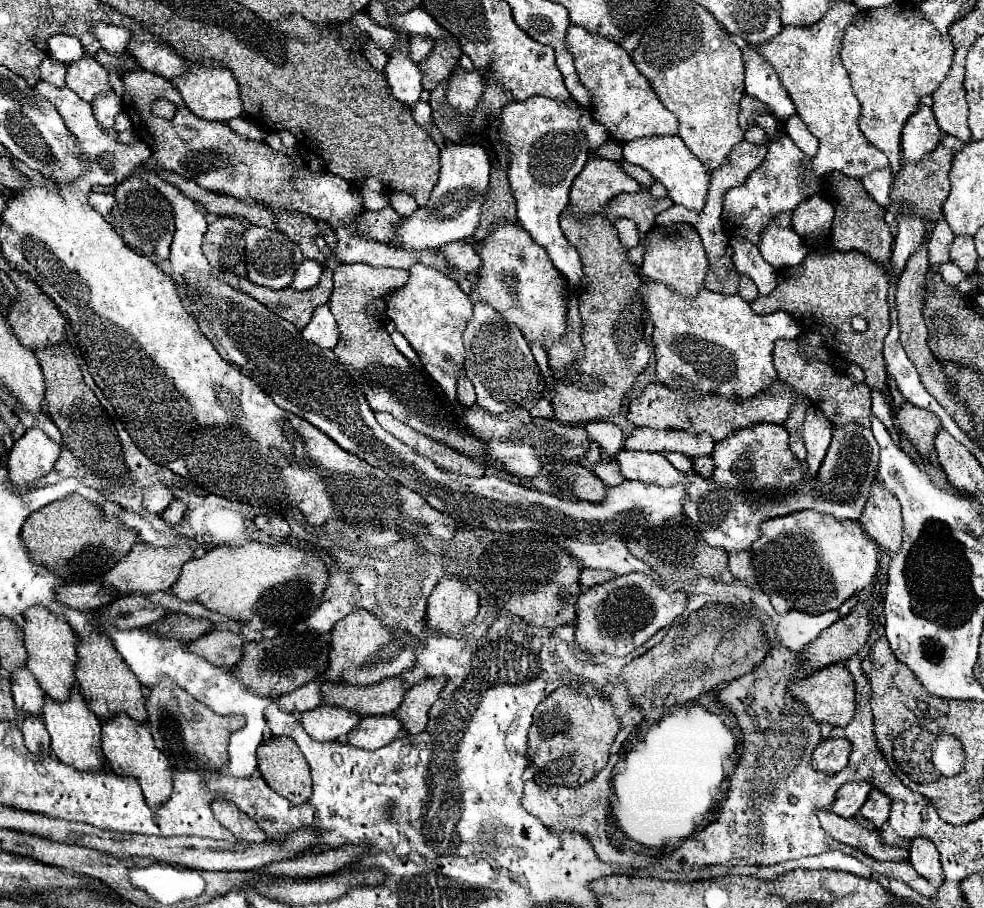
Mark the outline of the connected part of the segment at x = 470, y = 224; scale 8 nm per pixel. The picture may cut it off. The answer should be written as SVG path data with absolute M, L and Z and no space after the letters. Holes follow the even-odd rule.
M452 144L440 150L440 174L442 178L432 190L426 206L418 208L414 198L404 192L390 194L390 206L404 216L394 230L390 240L392 246L402 250L436 250L448 242L470 238L480 222L480 206L484 204L484 194L488 190L488 174L491 161L488 153L478 144ZM414 208L418 208L414 212ZM412 214L412 216L410 216Z

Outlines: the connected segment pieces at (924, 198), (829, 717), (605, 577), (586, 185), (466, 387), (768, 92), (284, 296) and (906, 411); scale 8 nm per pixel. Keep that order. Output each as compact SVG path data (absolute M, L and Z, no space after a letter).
M942 136L940 144L936 146L936 150L932 150L930 154L922 156L922 160L918 164L908 164L904 162L902 164L902 170L896 174L896 180L892 184L892 192L890 192L890 198L894 204L902 204L902 202L908 202L908 204L916 204L918 208L918 214L924 218L924 220L930 220L930 222L936 222L938 220L938 214L942 212L942 204L944 200L948 198L950 194L950 180L948 180L948 172L950 172L950 162L954 158L956 152L960 152L964 148L964 142L954 138L954 136Z
M844 664L826 666L814 674L810 674L808 678L792 680L786 692L790 698L804 704L806 710L810 712L810 716L814 718L814 722L818 722L818 724L826 722L826 724L834 724L834 726L836 724L848 726L848 722L854 716L854 680Z
M584 568L580 572L580 584L582 588L592 588L596 584L602 584L602 582L608 582L612 580L612 572L606 572L606 570L590 570L590 568Z
M592 156L572 184L568 210L574 212L576 218L600 214L606 208L606 200L612 200L620 192L638 190L640 184L630 178L618 162Z
M462 370L462 376L458 378L458 400L460 400L464 406L468 406L468 408L476 404L476 394L474 394L472 382L466 378L464 370Z
M748 44L742 52L744 52L742 60L746 72L746 92L764 102L780 122L786 122L790 116L794 116L794 104L786 88L778 80L774 68L764 60L764 56L758 54L756 46Z
M324 268L319 284L310 290L302 290L302 292L292 290L292 288L272 290L272 288L252 284L248 278L234 276L234 288L236 284L242 292L250 294L258 302L262 302L266 308L270 308L274 314L282 316L284 320L292 322L298 330L302 330L310 322L314 308L328 302L333 290L333 271Z
M892 378L888 380L888 390L894 400L894 410L896 410L896 420L898 420L900 432L914 444L916 452L926 462L930 462L930 458L934 454L934 436L942 428L938 416L914 406L914 404L908 404L908 400L904 400L904 396L900 396Z

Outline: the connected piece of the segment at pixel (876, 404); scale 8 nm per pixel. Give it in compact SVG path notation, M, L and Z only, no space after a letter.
M872 392L872 414L878 416L884 422L884 426L888 428L892 440L900 446L900 432L898 432L898 428L894 424L894 416L890 412L890 404L886 402L886 398L884 398L882 392Z

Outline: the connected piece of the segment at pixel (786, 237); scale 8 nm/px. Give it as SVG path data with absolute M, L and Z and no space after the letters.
M772 220L770 228L760 234L758 248L762 252L762 258L774 268L796 266L808 254L808 248L802 244L802 238L792 228L780 228L776 220Z

